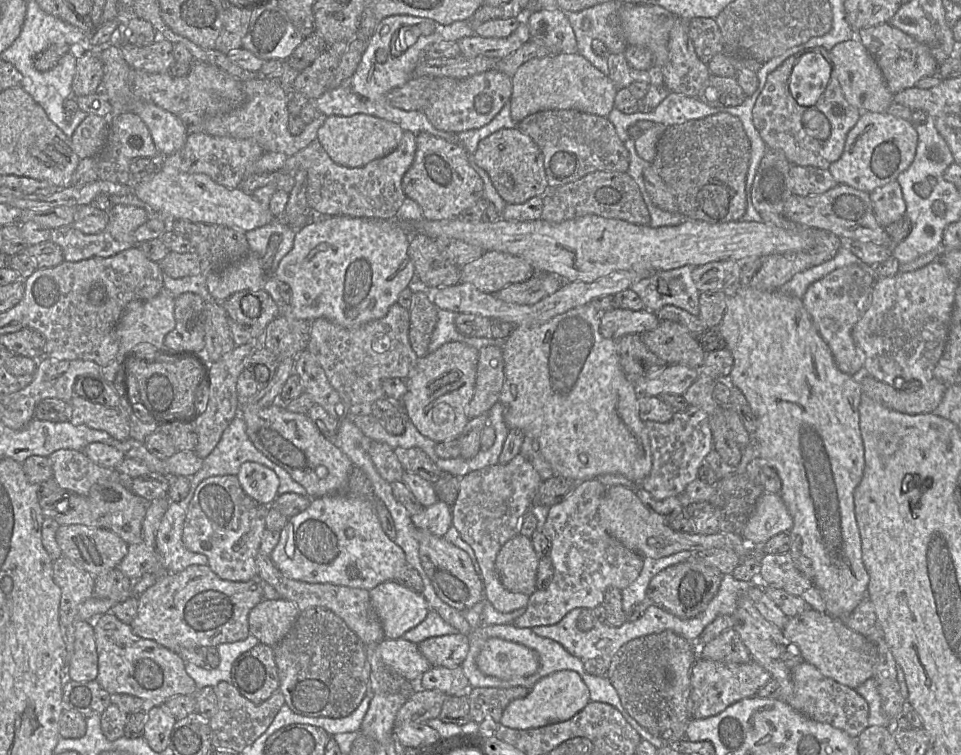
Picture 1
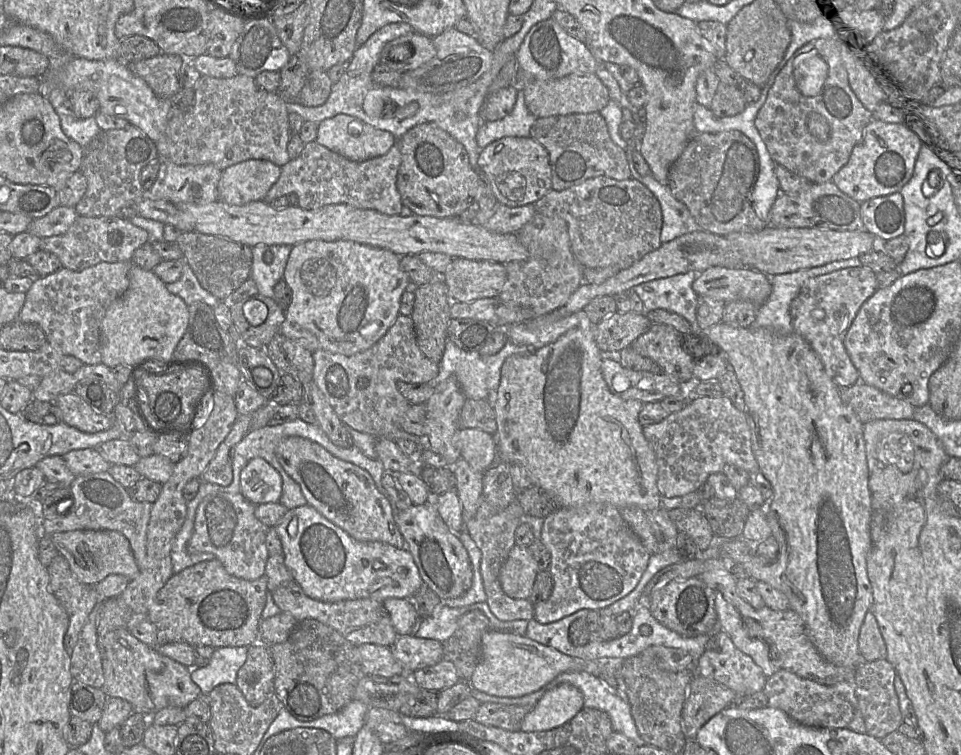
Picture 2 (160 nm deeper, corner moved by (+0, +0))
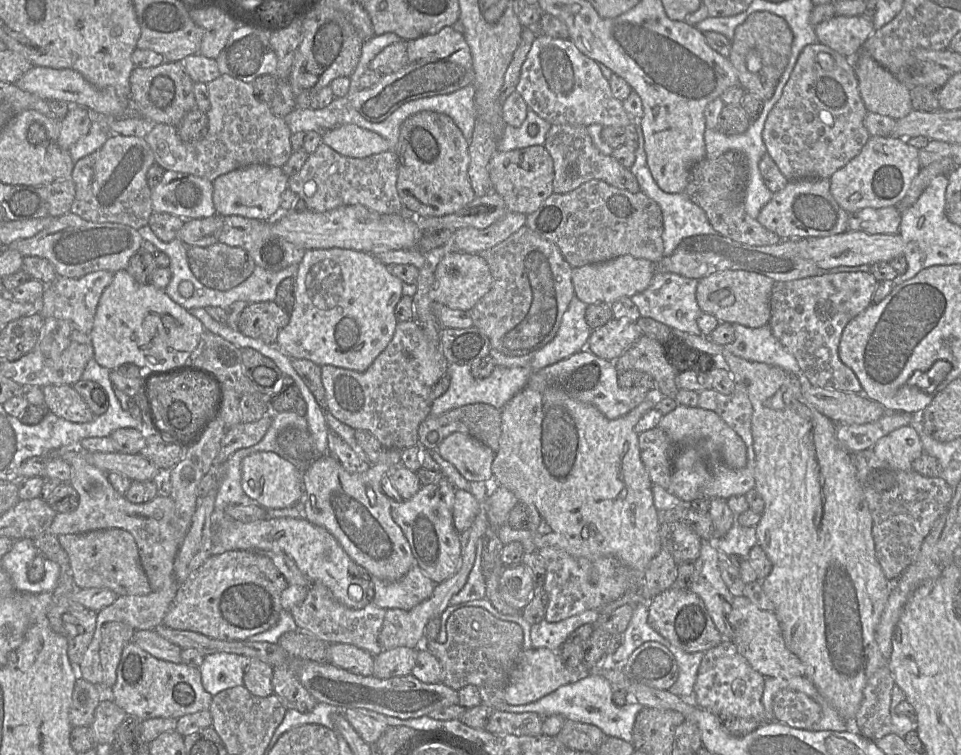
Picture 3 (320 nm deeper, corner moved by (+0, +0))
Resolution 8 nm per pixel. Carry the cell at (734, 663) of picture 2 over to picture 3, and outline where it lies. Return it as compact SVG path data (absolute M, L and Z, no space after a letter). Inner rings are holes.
M730 639L705 652L698 668L694 684L694 704L720 718L753 719L766 723L761 702L765 677L755 671L748 661L738 653Z

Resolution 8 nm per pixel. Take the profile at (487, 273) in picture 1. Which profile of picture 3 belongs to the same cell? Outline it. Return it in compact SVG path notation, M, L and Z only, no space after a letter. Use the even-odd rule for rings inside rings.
M446 251L438 254L435 259L435 280L430 291L434 304L470 311L490 291L493 278L482 255Z

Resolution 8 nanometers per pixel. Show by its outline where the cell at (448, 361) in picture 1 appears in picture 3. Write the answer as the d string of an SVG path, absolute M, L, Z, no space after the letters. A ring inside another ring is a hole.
M443 477L437 484L421 486L412 498L392 506L392 517L407 538L416 563L437 585L451 578L461 566L460 535L453 524L455 490Z

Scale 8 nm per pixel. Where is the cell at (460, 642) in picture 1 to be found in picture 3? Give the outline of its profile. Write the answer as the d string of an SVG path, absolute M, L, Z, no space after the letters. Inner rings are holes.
M397 647L374 656L373 676L388 679L411 674L416 664L418 649Z

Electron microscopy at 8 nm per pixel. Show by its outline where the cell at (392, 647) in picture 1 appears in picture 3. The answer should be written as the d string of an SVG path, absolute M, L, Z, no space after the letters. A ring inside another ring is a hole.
M329 644L327 662L361 676L373 675L374 656L351 644Z

